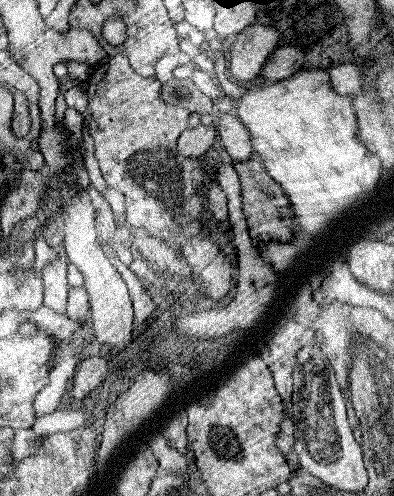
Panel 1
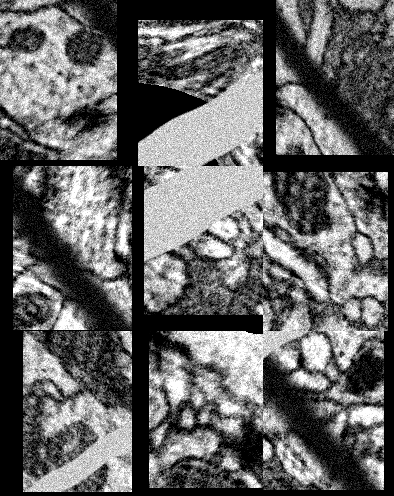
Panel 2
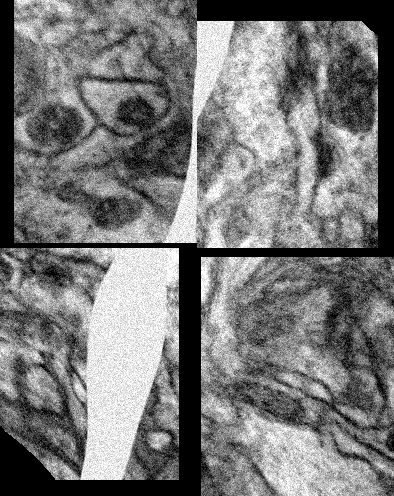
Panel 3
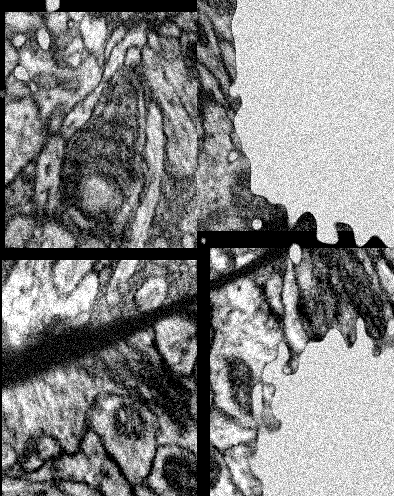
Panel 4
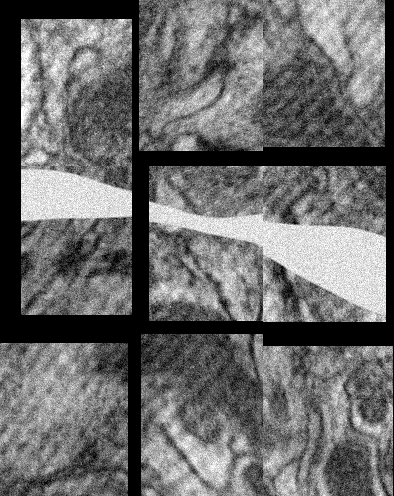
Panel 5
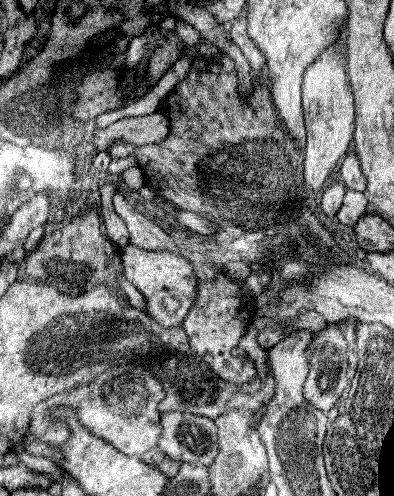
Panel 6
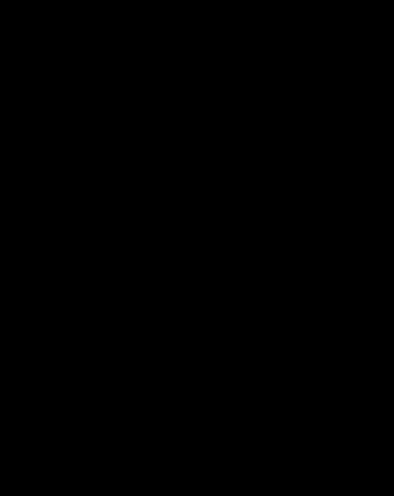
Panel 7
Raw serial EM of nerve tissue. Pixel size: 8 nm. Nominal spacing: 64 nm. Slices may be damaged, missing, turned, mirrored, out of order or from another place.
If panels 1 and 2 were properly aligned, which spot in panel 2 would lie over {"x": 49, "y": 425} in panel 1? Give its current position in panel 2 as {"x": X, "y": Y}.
{"x": 125, "y": 203}

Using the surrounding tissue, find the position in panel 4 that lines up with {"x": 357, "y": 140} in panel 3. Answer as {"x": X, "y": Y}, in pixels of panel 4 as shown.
{"x": 12, "y": 319}

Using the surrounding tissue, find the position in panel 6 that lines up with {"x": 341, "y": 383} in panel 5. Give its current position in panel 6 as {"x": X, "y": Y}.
{"x": 300, "y": 345}

